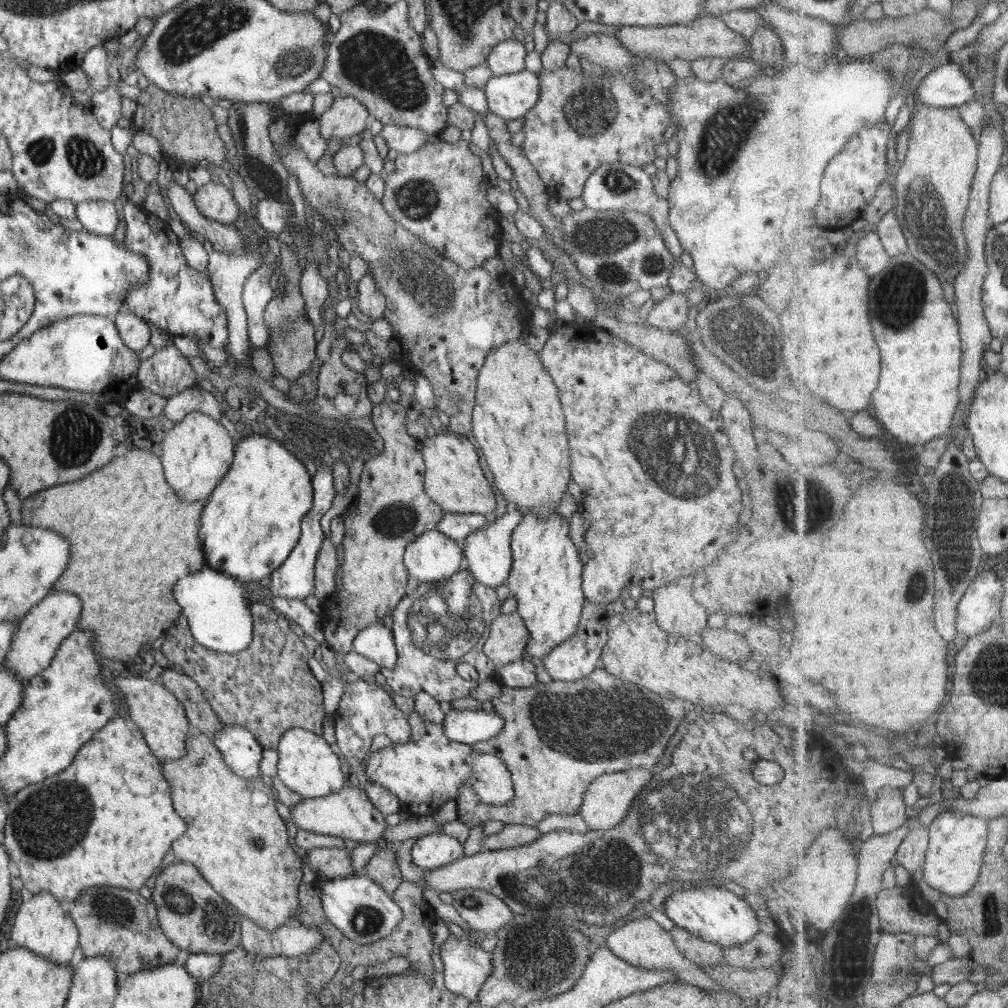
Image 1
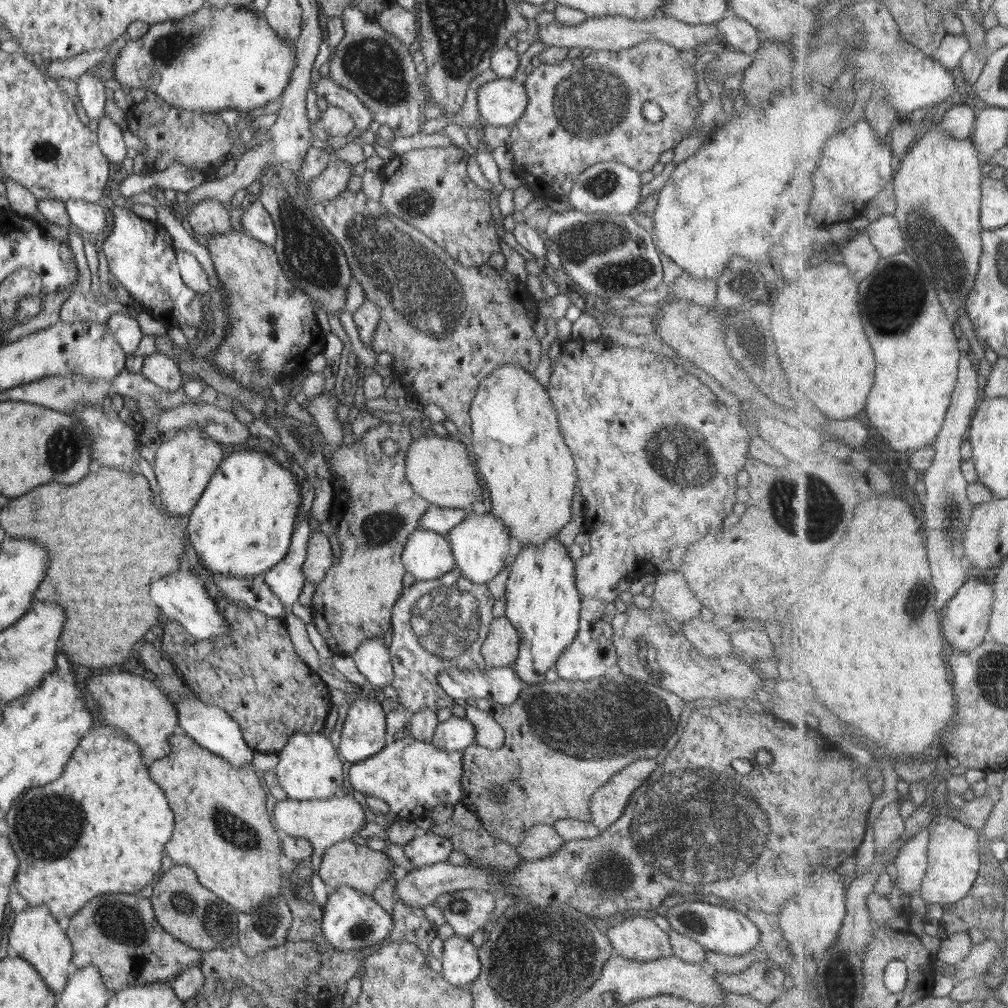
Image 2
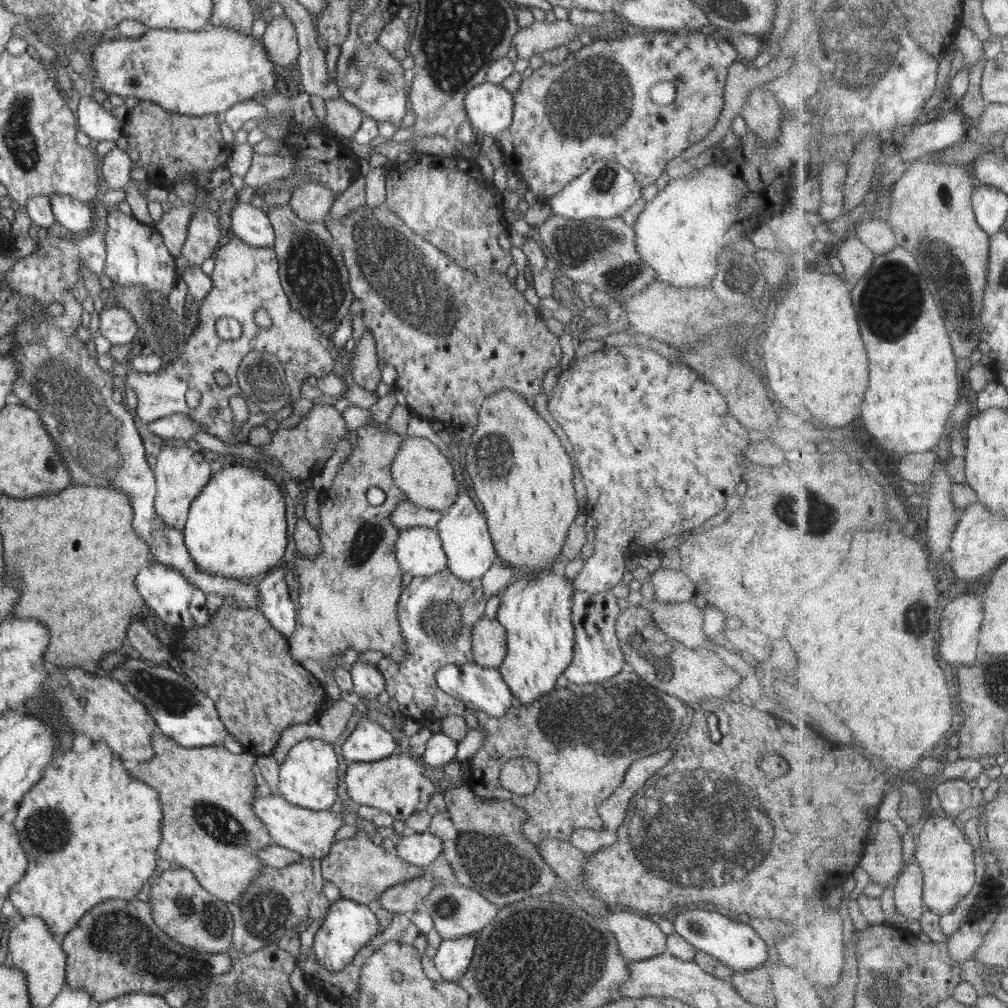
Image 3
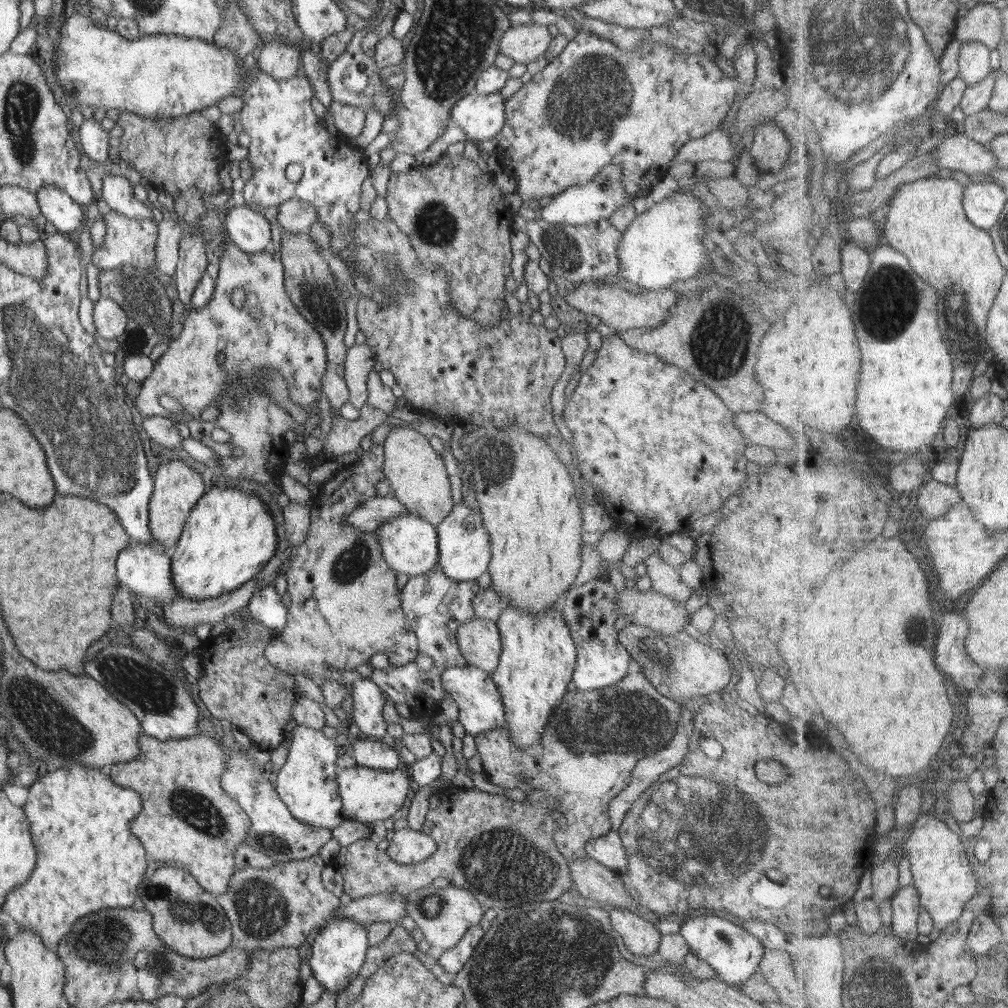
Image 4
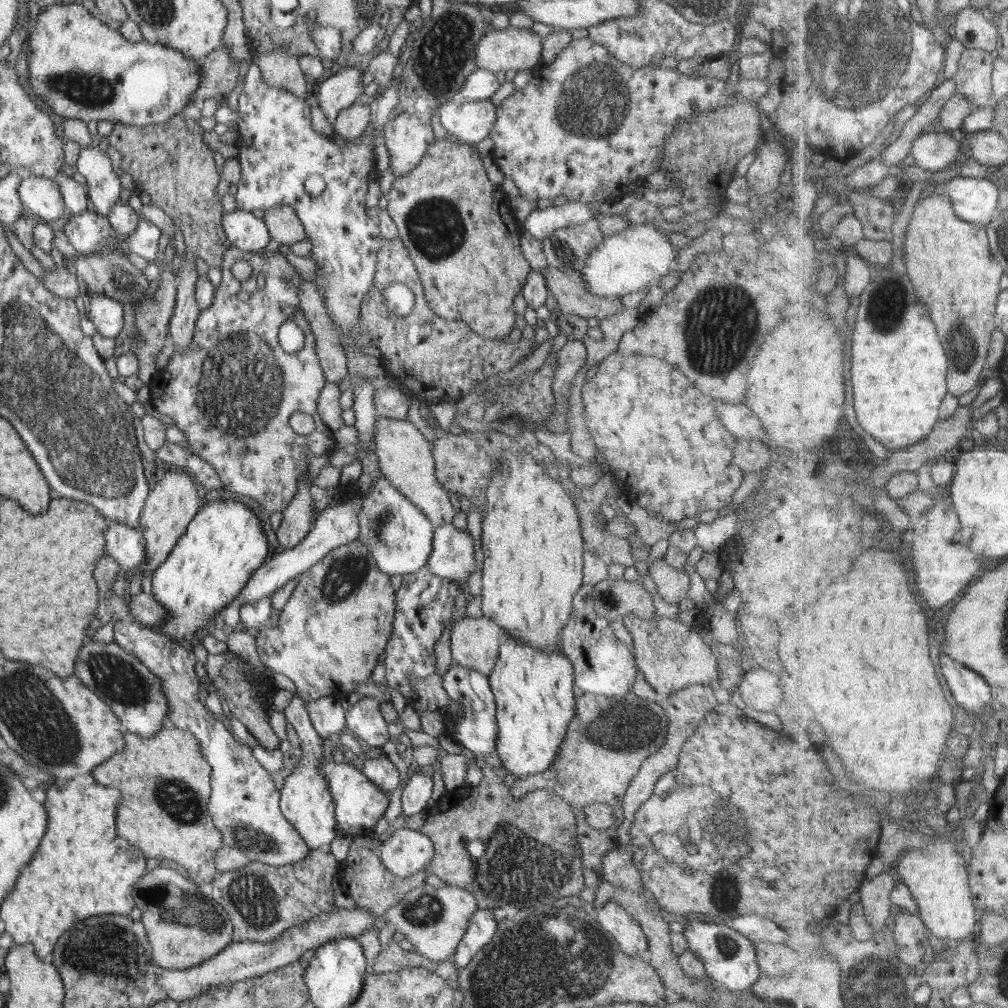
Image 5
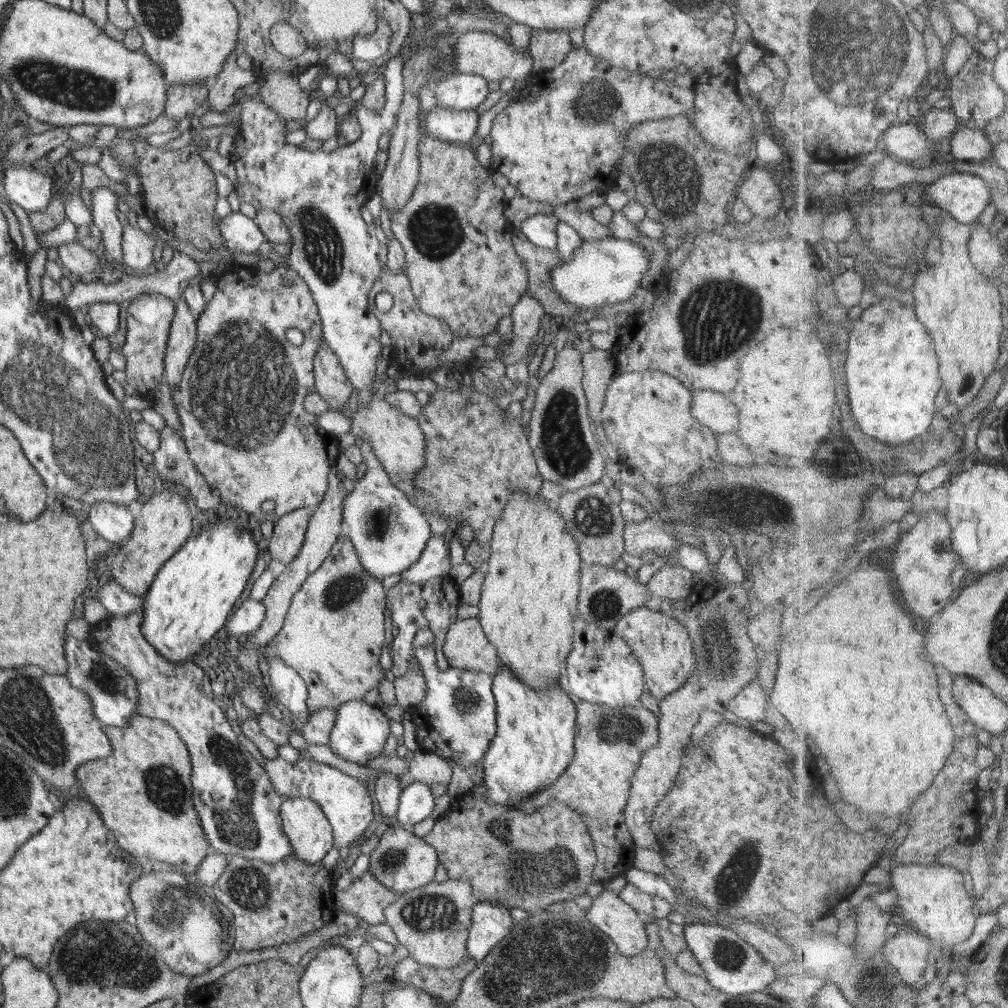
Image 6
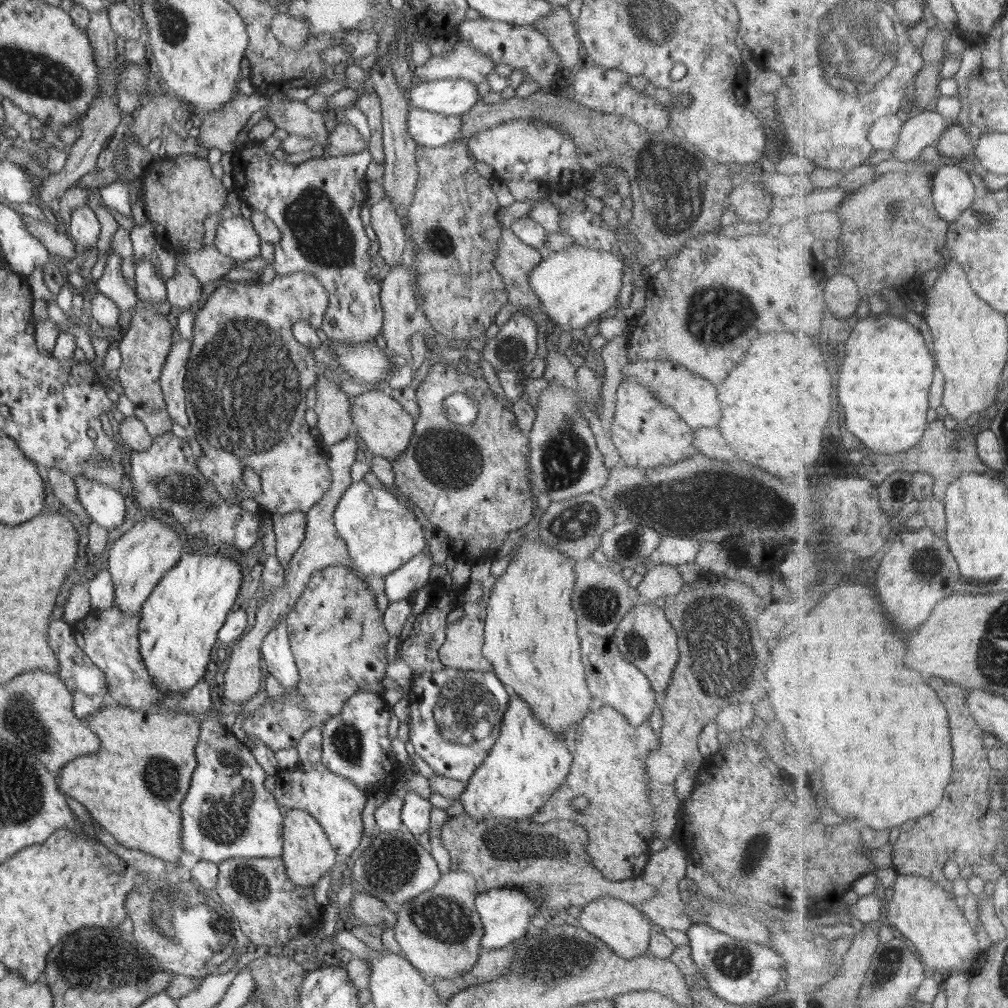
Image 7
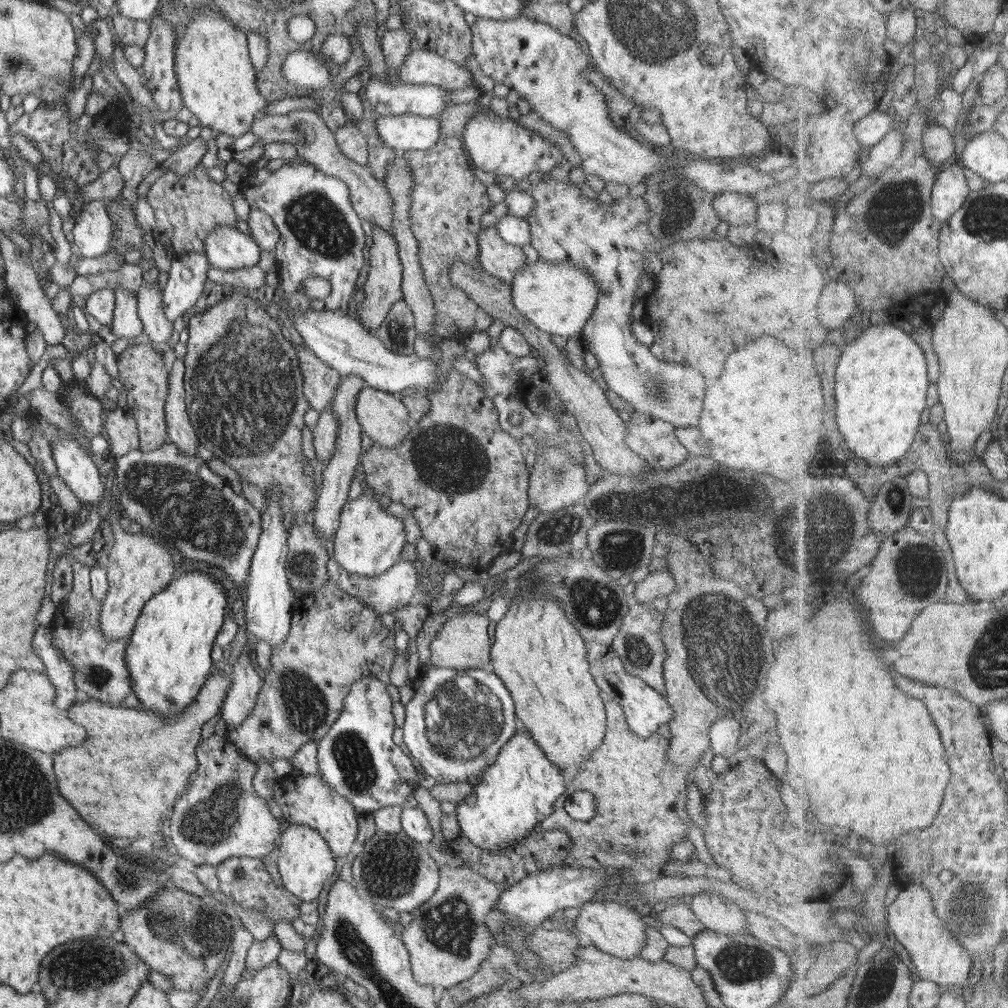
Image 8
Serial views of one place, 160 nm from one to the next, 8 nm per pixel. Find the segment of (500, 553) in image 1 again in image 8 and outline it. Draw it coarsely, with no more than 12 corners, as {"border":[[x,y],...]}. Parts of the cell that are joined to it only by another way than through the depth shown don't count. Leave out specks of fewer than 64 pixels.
{"border":[[330,552],[340,590],[380,616],[408,605],[418,574],[403,559],[383,574],[348,574]]}

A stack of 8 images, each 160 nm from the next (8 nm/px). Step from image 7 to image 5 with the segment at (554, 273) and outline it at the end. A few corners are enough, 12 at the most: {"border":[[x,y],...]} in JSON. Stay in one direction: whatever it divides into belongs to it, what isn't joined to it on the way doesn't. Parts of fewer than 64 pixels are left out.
{"border":[[650,221],[591,251],[592,294],[621,298],[659,284],[679,250]]}

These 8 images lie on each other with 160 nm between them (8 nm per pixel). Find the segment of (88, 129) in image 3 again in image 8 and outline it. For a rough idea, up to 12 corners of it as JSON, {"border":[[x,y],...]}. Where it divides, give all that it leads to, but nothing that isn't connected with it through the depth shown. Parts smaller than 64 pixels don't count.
{"border":[[122,286],[113,288],[116,306],[111,331],[134,338],[143,331],[137,298]]}

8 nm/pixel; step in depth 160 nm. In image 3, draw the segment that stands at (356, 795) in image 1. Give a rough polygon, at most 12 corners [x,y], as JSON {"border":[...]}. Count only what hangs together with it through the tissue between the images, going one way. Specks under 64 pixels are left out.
{"border":[[255,792],[272,844],[321,859],[344,814]]}

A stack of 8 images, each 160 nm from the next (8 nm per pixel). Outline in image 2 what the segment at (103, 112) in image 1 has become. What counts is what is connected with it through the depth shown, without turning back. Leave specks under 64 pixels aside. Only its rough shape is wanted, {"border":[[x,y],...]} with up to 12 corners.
{"border":[[104,112],[98,144],[108,162],[121,167],[128,150],[122,130]]}

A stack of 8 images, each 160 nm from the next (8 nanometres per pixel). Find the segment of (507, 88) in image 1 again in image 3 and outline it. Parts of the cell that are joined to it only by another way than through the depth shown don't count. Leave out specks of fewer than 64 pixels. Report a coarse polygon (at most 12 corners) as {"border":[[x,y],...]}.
{"border":[[485,81],[464,108],[476,134],[498,136],[513,121],[513,96]]}

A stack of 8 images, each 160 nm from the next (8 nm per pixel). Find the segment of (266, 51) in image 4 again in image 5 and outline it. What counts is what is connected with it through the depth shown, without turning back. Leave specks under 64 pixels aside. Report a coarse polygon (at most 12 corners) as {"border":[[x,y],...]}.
{"border":[[283,46],[253,56],[268,86],[308,96],[299,58]]}

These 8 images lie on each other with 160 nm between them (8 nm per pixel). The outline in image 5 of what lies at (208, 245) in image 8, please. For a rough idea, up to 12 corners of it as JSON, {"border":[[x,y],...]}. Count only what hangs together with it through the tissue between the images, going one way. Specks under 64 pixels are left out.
{"border":[[228,209],[222,224],[231,247],[250,255],[271,234],[250,210]]}

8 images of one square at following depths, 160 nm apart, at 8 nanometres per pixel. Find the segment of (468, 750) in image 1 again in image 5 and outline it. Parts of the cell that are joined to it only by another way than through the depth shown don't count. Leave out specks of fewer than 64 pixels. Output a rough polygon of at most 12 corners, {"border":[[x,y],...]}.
{"border":[[347,762],[321,769],[338,832],[369,833],[390,796]]}

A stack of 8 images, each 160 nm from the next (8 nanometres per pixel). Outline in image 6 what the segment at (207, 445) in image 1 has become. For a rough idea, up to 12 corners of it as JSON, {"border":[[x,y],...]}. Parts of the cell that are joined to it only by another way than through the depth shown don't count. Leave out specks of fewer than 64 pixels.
{"border":[[180,490],[136,508],[109,579],[146,594],[186,544],[193,518]]}

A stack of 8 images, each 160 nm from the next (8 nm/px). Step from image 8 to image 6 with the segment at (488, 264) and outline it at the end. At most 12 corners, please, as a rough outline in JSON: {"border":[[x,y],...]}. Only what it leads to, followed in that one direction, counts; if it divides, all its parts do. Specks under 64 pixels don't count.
{"border":[[520,230],[512,242],[527,266],[526,293],[560,321],[578,308],[562,302],[551,270],[559,251],[537,247]]}

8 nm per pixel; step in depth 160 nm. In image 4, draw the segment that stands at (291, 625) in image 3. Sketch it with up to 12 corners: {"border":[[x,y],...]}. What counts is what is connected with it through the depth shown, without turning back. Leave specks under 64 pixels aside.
{"border":[[274,585],[249,598],[249,613],[268,629],[282,631],[289,607]]}

